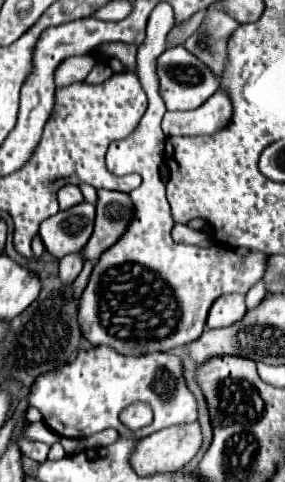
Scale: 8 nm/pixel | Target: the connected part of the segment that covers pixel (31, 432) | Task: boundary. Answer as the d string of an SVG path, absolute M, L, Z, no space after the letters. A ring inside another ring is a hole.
M30 423L26 429L26 437L34 439L34 441L44 441L46 445L60 441L60 437L56 433L52 433L52 429L48 429L48 425L44 425L44 423Z

